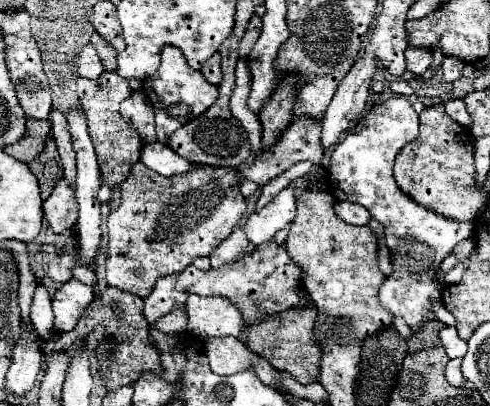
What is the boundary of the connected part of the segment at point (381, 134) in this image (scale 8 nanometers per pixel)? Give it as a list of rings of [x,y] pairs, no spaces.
[[[393,96],[383,104],[373,106],[357,126],[335,146],[329,164],[327,188],[335,200],[359,204],[385,226],[385,240],[391,250],[393,274],[379,288],[379,302],[393,316],[401,316],[407,326],[419,328],[425,324],[431,308],[441,302],[443,284],[433,276],[439,272],[445,256],[472,234],[471,222],[457,222],[425,210],[407,194],[403,194],[393,178],[395,156],[405,144],[419,134],[419,116],[411,102]]]

